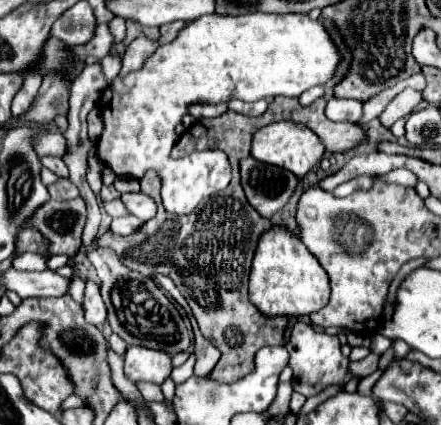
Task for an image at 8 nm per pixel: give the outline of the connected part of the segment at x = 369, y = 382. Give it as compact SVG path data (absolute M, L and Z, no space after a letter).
M379 368L379 370L375 370L373 374L365 376L365 378L359 382L359 388L357 388L357 390L359 390L361 394L371 394L371 392L373 392L373 386L375 386L375 384L377 384L377 380L383 376L383 372L385 372L385 370L383 370L383 368Z

